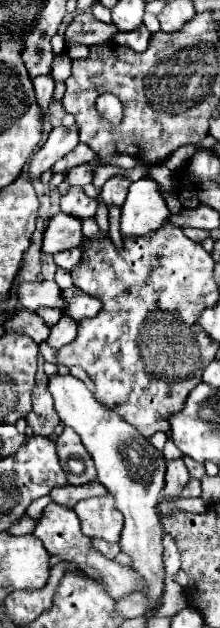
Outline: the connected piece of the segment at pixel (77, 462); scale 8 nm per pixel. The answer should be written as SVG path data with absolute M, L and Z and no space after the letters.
M64 428L64 432L56 440L56 450L60 466L68 476L68 484L80 486L96 480L90 454L86 454L86 448L82 446L82 442L78 442L78 434L74 434L74 430Z

